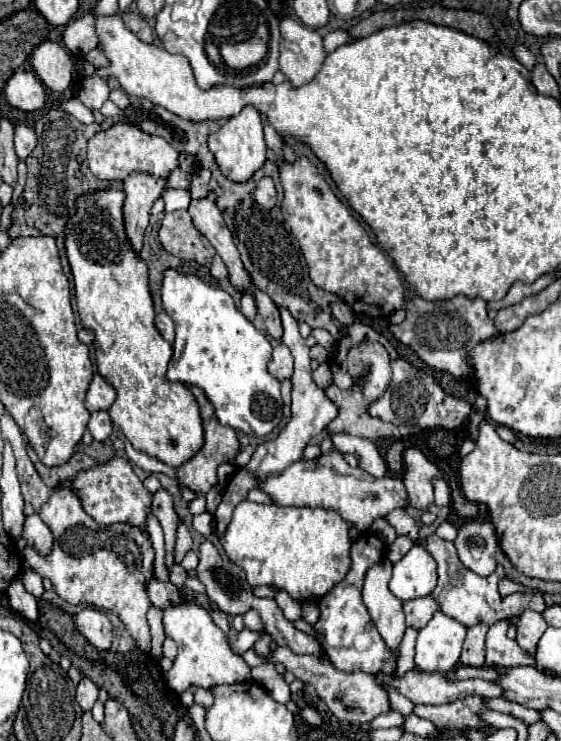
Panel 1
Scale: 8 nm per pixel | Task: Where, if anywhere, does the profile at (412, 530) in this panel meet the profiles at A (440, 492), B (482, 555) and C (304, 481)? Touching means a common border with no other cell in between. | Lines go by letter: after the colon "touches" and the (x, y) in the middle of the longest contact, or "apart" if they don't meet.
A: apart
B: apart
C: touches (395, 508)

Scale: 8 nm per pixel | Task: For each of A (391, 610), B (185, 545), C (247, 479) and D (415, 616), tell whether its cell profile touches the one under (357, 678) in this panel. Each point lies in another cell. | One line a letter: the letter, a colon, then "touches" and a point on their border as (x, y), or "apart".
A: apart
B: apart
C: apart
D: apart

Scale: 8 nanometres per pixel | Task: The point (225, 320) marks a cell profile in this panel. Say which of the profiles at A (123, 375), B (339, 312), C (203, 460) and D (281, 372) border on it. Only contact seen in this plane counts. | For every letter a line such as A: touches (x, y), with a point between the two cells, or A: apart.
A: touches (167, 367)
B: apart
C: touches (213, 408)
D: touches (268, 370)

